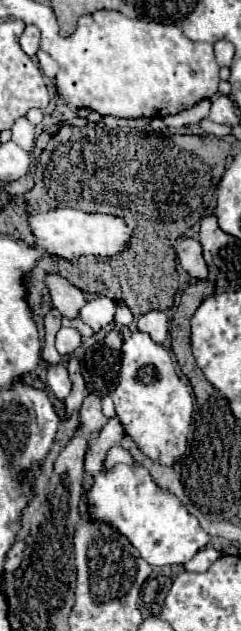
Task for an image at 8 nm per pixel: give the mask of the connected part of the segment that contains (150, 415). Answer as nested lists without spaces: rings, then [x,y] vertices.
[[[134,329],[124,337],[118,387],[112,391],[116,415],[124,433],[152,461],[174,467],[186,453],[194,411],[194,397],[178,373],[170,353],[146,333]]]

